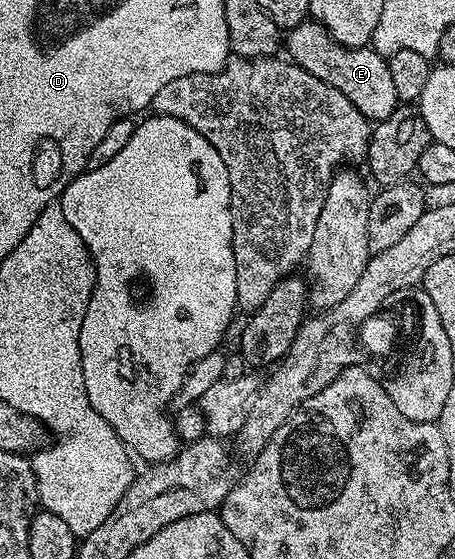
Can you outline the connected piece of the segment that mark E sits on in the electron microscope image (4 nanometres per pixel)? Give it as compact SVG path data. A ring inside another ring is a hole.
M317 21L302 22L285 38L286 53L317 80L337 88L372 123L383 122L400 105L393 76L387 67L387 58L372 48L342 46L325 27Z

